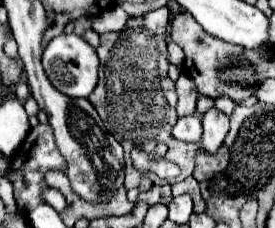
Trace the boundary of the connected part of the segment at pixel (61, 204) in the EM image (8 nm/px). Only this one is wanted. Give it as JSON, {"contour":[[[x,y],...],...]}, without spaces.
{"contour":[[[45,188],[43,190],[43,200],[47,204],[51,204],[57,212],[61,212],[65,208],[65,198],[63,198],[63,194],[57,188]]]}

